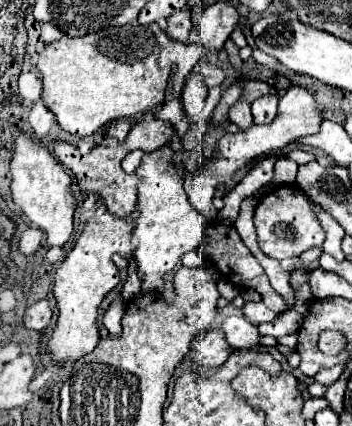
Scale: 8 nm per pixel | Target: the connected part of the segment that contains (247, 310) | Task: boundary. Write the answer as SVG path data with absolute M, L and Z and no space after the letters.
M245 301L245 305L243 305L243 315L251 321L251 323L263 323L263 321L273 321L275 317L277 317L277 313L275 311L271 311L271 309L267 309L265 305L263 305L263 301L259 301L259 303L251 303L251 301Z

